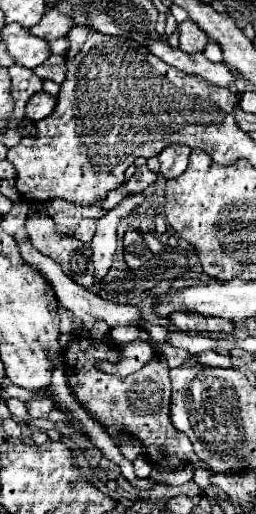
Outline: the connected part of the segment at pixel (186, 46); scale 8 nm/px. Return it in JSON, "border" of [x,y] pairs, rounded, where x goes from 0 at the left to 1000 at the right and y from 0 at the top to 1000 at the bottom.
{"border":[[[742,37],[695,45],[695,64],[703,64],[703,95],[727,103],[781,103],[813,84],[805,64]]]}

